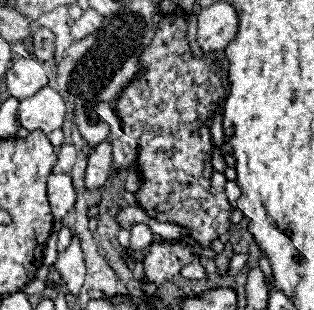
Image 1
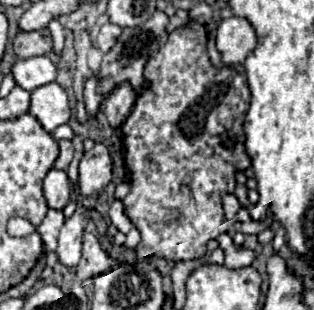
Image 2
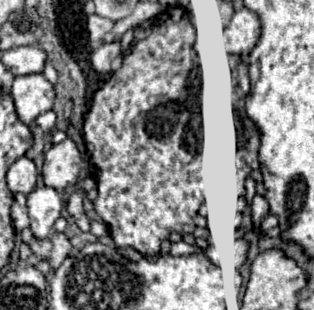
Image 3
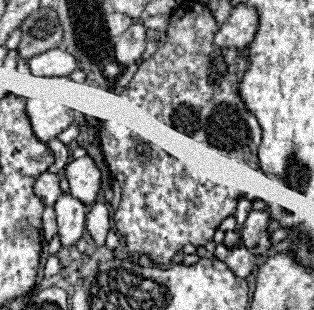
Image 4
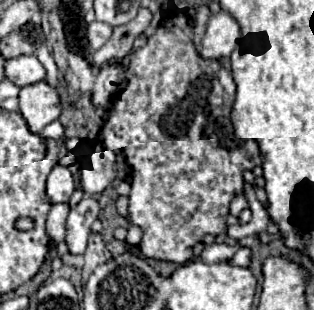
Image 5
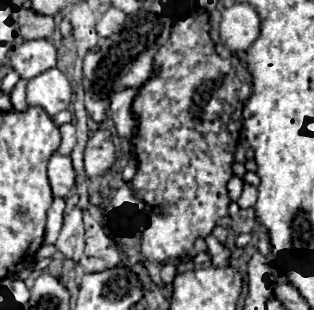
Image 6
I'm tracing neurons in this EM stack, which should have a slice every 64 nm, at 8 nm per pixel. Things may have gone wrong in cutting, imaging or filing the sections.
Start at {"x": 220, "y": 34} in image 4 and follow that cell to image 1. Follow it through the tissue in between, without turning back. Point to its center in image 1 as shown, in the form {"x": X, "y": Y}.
{"x": 217, "y": 24}

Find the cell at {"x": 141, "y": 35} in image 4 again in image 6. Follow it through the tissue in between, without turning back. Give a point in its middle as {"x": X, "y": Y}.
{"x": 125, "y": 120}

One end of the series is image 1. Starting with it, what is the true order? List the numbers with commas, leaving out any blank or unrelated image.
1, 6, 2, 5, 3, 4

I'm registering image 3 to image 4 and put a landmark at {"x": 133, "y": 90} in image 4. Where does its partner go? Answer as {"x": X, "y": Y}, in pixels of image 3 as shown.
{"x": 106, "y": 95}

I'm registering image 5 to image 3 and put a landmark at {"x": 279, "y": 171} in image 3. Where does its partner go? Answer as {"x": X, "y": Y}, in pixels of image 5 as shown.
{"x": 284, "y": 171}

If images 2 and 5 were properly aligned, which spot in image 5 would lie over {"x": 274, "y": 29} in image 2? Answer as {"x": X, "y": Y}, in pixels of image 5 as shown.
{"x": 258, "y": 24}

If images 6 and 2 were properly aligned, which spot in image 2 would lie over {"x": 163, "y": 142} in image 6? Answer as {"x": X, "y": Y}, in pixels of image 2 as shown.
{"x": 159, "y": 155}

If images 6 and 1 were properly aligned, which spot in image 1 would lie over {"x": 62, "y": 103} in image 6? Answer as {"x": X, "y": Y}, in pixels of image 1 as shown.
{"x": 61, "y": 122}

